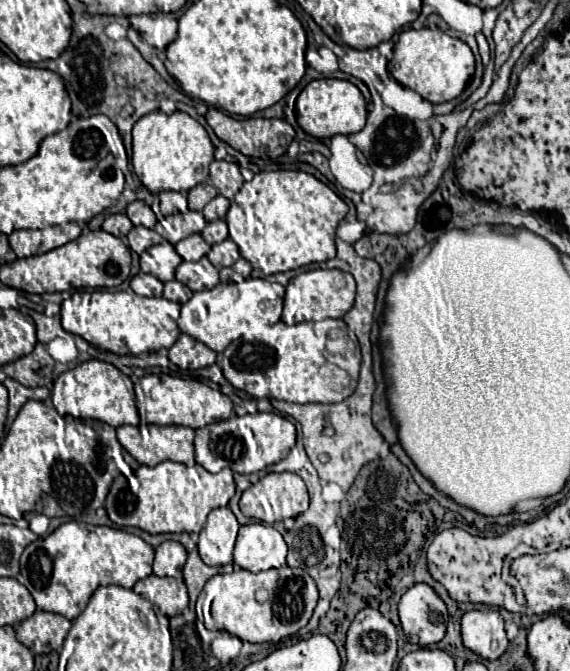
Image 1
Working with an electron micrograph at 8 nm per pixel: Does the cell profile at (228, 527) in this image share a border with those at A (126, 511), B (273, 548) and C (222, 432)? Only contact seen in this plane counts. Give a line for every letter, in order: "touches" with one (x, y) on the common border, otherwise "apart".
A: touches (208, 514)
B: touches (234, 544)
C: apart

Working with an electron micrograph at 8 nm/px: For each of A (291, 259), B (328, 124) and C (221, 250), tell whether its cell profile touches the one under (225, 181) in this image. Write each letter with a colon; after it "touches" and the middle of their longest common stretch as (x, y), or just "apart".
A: touches (237, 191)
B: apart
C: apart

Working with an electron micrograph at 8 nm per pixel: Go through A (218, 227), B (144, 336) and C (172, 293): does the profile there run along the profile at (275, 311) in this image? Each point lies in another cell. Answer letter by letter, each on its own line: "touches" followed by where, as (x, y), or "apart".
A: apart
B: touches (177, 319)
C: touches (187, 300)

